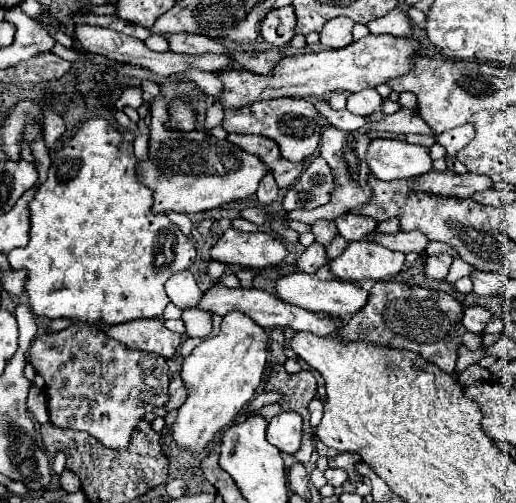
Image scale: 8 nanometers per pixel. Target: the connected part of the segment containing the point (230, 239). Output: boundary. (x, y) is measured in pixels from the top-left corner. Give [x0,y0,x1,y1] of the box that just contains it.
[211,228,287,268]

